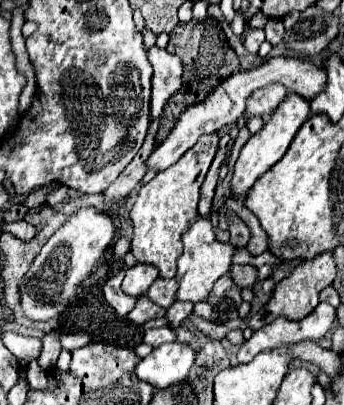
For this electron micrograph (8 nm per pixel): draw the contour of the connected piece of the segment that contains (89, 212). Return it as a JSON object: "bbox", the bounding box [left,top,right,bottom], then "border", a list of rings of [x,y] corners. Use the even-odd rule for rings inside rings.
{"bbox":[21,207,115,321],"border":[[[81,207],[77,209],[69,221],[55,231],[55,235],[43,245],[41,253],[33,261],[31,269],[21,281],[21,307],[23,313],[31,321],[47,321],[51,317],[59,317],[71,297],[75,295],[75,289],[81,281],[91,273],[95,261],[105,253],[105,249],[111,245],[115,237],[115,223],[113,219],[97,209],[97,207]]]}

